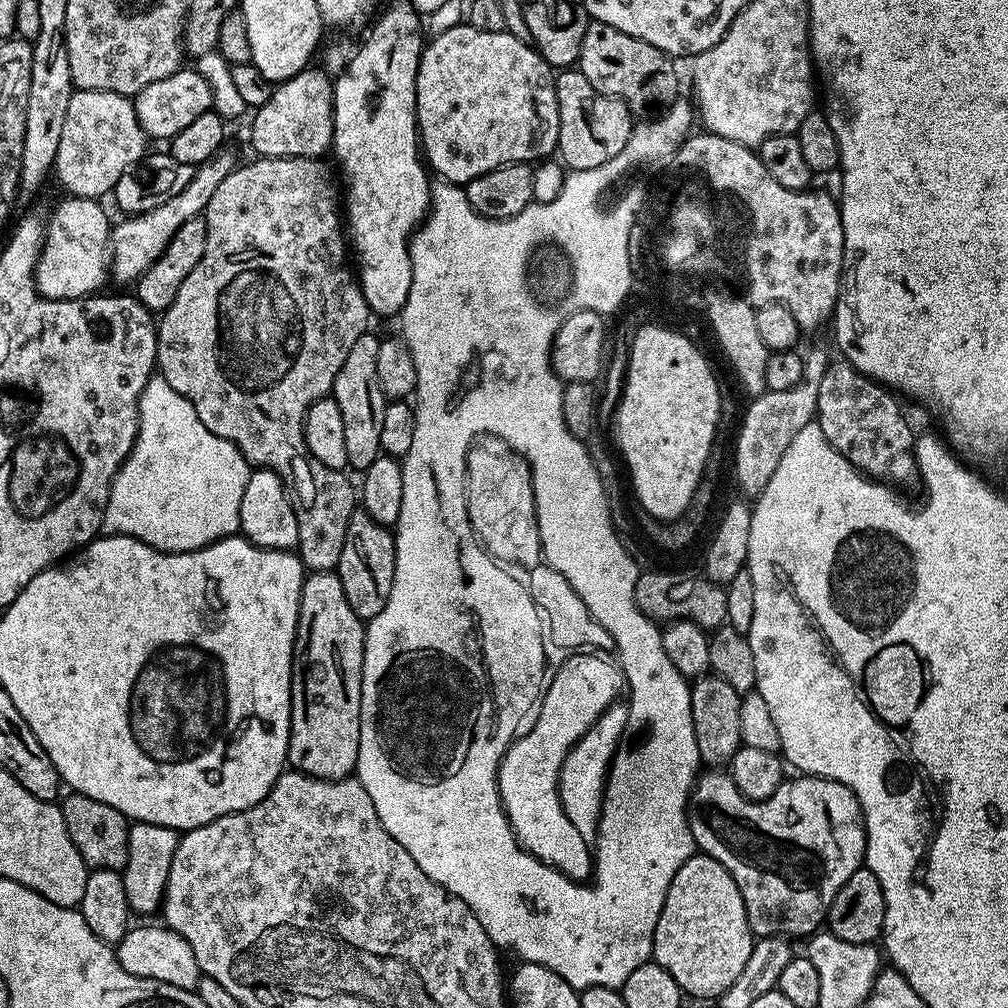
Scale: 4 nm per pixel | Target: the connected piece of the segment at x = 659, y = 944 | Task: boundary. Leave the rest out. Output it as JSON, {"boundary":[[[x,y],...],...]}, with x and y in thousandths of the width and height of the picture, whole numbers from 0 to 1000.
{"boundary":[[[688,847],[661,883],[661,895],[649,923],[649,955],[673,974],[676,985],[713,990],[736,966],[747,936],[736,887],[720,859],[701,847]]]}

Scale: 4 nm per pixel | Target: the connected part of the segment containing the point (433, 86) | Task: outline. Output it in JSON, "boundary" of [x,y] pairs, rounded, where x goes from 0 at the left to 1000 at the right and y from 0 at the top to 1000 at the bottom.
{"boundary":[[[457,22],[452,24],[446,30],[441,32],[434,32],[422,43],[421,52],[417,56],[417,64],[415,65],[415,77],[413,78],[413,125],[415,128],[415,142],[419,148],[420,158],[423,160],[424,166],[428,168],[430,172],[434,171],[438,180],[446,183],[455,183],[457,185],[464,183],[470,177],[474,177],[478,173],[482,173],[486,169],[490,169],[494,165],[499,163],[523,163],[525,161],[535,161],[541,157],[547,156],[549,152],[553,150],[556,141],[556,114],[554,113],[554,97],[552,96],[552,75],[550,74],[550,68],[548,64],[540,61],[535,52],[532,51],[531,47],[527,43],[515,40],[512,36],[507,36],[507,31],[501,30],[494,34],[486,34],[482,30],[470,30],[463,22]]]}

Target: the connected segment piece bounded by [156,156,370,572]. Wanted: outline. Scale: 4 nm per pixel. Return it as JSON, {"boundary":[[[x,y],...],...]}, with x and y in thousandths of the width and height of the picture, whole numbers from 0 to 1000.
{"boundary":[[[259,155],[250,157],[247,163],[239,162],[228,173],[224,173],[224,177],[220,177],[220,182],[216,188],[212,188],[212,192],[208,192],[208,200],[200,211],[204,220],[204,248],[200,248],[196,264],[185,272],[185,280],[177,284],[173,300],[169,300],[169,304],[158,314],[155,330],[155,363],[158,372],[163,373],[165,379],[169,379],[169,383],[173,383],[173,387],[177,387],[177,391],[188,399],[188,403],[192,403],[192,411],[200,415],[200,423],[216,431],[216,435],[224,435],[224,438],[228,438],[242,451],[247,461],[267,464],[280,474],[286,497],[296,514],[294,544],[306,567],[328,567],[335,562],[335,554],[339,554],[339,538],[343,538],[343,522],[347,522],[347,510],[355,504],[355,488],[351,480],[341,473],[342,469],[338,465],[323,462],[315,458],[312,450],[308,450],[302,434],[302,415],[306,404],[313,397],[328,390],[331,375],[339,365],[343,351],[347,351],[347,343],[351,343],[357,332],[367,325],[365,301],[357,287],[357,279],[350,267],[341,263],[343,230],[339,225],[339,194],[336,189],[333,191],[329,171],[321,161],[313,155]]]}

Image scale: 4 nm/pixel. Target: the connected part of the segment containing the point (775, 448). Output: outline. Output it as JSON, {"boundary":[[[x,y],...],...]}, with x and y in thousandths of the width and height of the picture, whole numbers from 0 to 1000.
{"boundary":[[[806,345],[797,350],[798,379],[784,387],[758,388],[755,393],[745,398],[746,402],[738,409],[738,418],[734,421],[734,430],[730,433],[730,476],[742,494],[749,494],[760,486],[760,478],[772,466],[780,442],[788,438],[796,423],[807,420],[812,403],[812,379],[819,371],[823,354],[817,345]]]}

